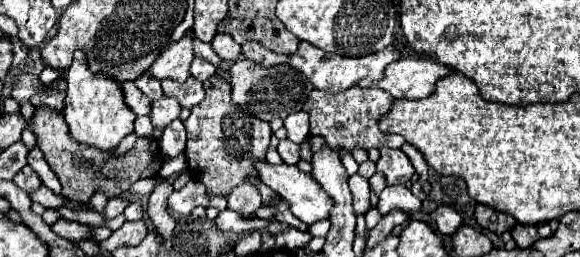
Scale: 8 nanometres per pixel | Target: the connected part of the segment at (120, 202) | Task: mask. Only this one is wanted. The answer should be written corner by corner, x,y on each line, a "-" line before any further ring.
113,197
113,199
109,199
109,203
107,203
107,207
105,207
105,215
107,215
107,219
113,219
113,217
121,215
121,213
125,211
127,205
129,205
127,199
121,199
121,197

